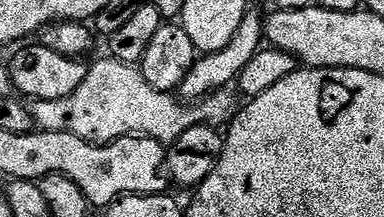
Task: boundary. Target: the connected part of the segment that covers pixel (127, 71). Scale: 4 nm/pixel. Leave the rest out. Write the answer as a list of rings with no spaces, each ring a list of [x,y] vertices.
[[[111,58],[103,59],[89,67],[82,86],[78,86],[74,94],[40,98],[33,103],[36,105],[31,105],[32,119],[37,129],[78,134],[78,138],[91,144],[109,144],[124,136],[148,136],[151,140],[171,146],[178,137],[186,134],[186,130],[199,124],[227,125],[238,111],[235,91],[216,91],[195,102],[181,102],[171,92],[154,90],[137,65],[123,64]]]

